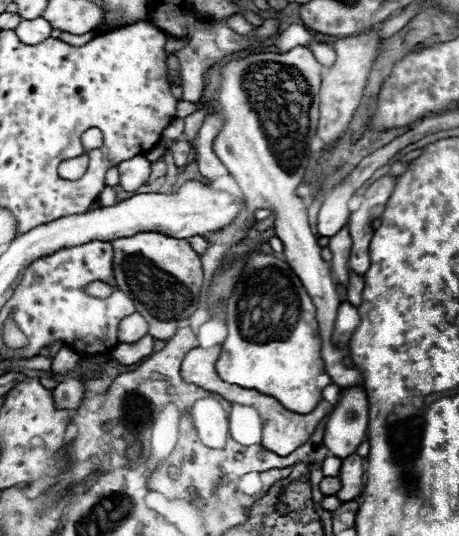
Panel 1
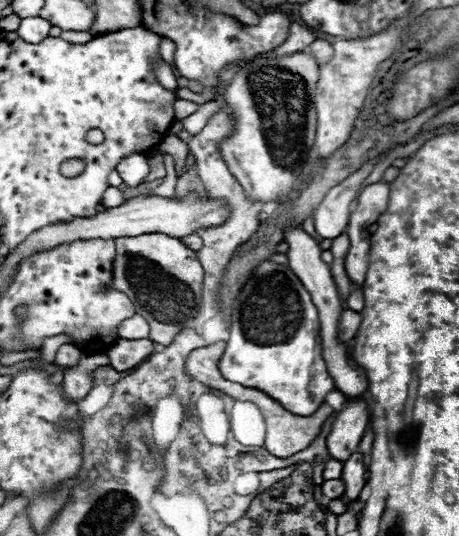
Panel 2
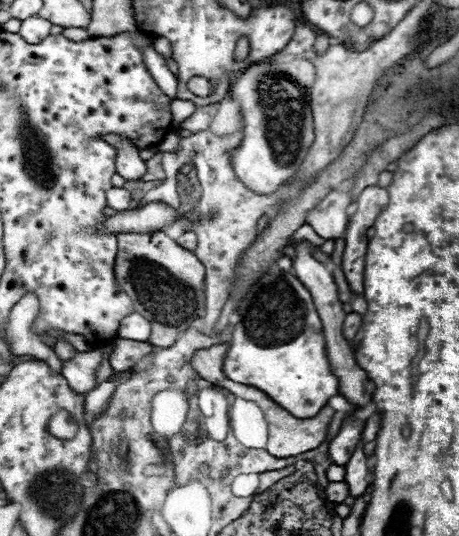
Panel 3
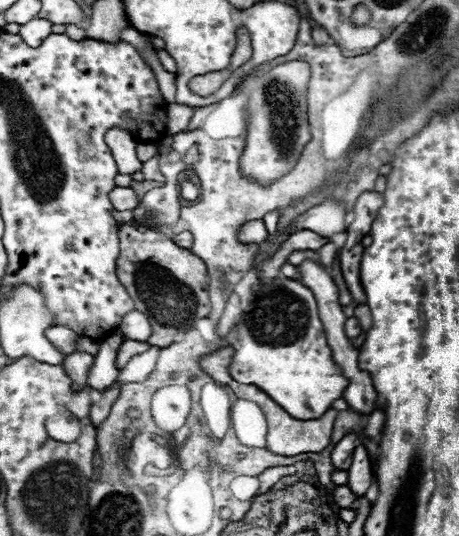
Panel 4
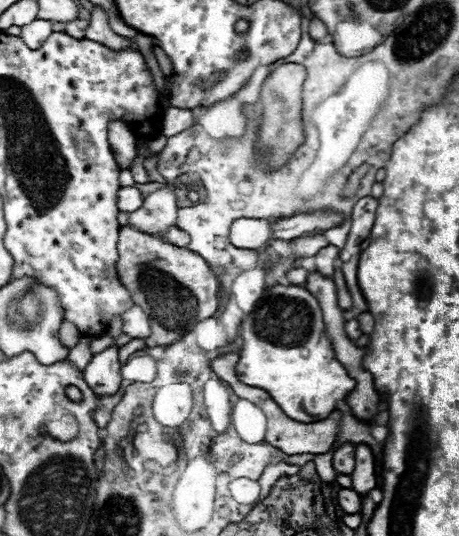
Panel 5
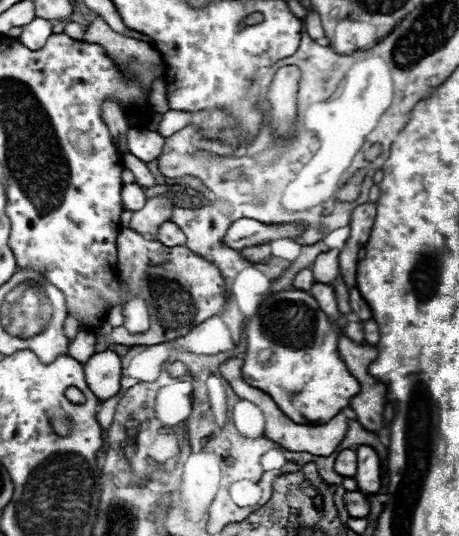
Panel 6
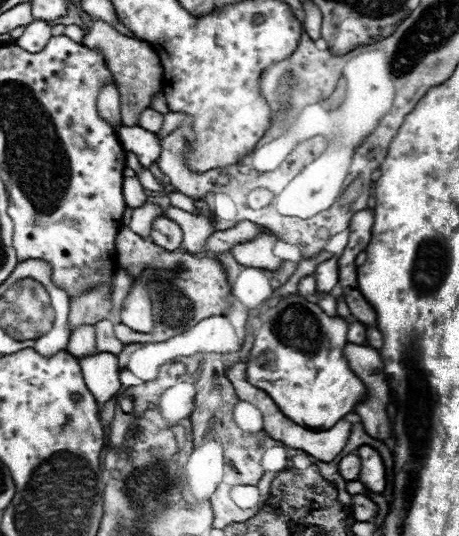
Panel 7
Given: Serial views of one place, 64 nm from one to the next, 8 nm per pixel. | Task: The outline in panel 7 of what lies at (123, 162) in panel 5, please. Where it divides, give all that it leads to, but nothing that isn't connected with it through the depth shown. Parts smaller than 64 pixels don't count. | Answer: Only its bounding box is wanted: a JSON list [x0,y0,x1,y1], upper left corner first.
[98,86,122,130]

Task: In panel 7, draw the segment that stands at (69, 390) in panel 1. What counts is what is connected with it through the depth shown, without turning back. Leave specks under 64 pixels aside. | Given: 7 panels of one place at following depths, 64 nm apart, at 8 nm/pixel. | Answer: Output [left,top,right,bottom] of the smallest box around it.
[68,324,96,358]

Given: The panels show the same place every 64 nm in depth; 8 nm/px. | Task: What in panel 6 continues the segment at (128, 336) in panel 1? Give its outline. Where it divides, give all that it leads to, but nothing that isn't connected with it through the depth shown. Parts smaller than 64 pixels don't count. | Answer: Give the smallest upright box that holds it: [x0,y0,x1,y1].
[124,298,150,334]

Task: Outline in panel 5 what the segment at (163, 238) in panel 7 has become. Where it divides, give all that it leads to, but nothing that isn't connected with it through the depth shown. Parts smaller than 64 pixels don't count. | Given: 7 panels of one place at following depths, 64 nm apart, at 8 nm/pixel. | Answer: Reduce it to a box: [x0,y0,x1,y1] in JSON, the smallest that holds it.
[164,226,190,246]

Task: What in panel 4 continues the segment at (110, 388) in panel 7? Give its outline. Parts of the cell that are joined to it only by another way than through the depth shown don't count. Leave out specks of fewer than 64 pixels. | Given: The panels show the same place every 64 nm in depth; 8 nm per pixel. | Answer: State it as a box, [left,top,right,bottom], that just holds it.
[88,328,122,390]

